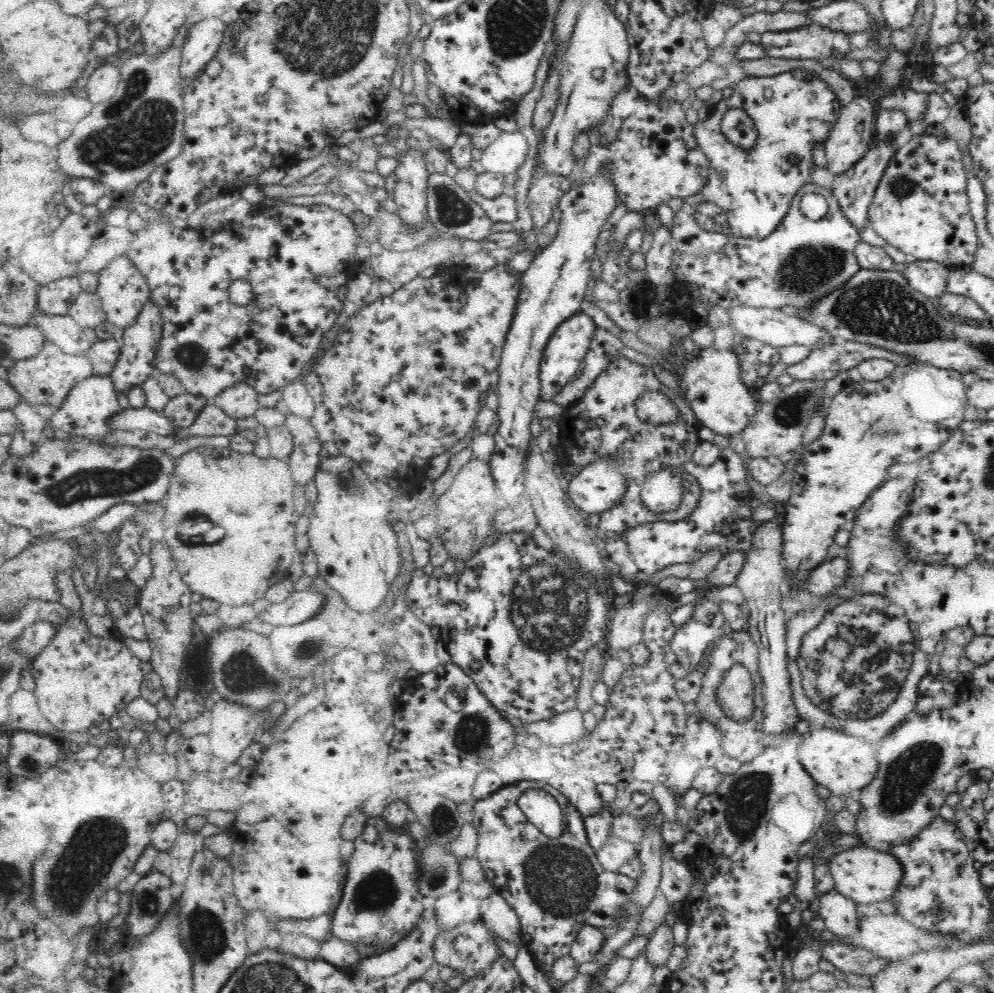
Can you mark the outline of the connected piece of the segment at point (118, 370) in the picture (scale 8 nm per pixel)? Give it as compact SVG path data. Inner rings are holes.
M148 297L138 313L134 325L118 334L121 343L120 354L116 368L113 369L110 377L121 398L125 398L132 386L141 385L150 376L156 374L154 358L156 358L156 348L160 343L162 334L163 318L162 313L160 313L160 305L154 303L152 298Z

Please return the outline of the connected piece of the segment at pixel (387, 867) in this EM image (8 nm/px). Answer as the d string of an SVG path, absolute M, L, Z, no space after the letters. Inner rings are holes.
M368 817L367 824L365 825L363 834L352 841L348 846L346 854L347 869L345 873L345 884L343 886L343 892L341 893L340 902L337 904L336 910L332 914L332 920L330 924L329 936L334 936L337 939L341 939L344 943L349 943L354 949L361 955L362 958L369 958L379 956L386 951L389 951L394 947L402 938L404 938L414 928L416 922L419 921L424 904L427 902L426 898L418 892L416 889L416 878L418 878L418 867L416 867L416 844L415 840L411 837L408 830L408 824L402 831L390 831L386 823L379 817Z

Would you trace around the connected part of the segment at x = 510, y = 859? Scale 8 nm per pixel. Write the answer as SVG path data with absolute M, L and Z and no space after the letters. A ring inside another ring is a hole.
M525 766L511 771L506 784L498 792L483 800L474 799L466 808L466 813L479 835L475 857L482 864L485 877L496 889L496 893L518 913L522 941L542 974L550 977L554 962L570 953L574 935L580 925L588 924L600 928L615 925L621 904L625 901L624 893L634 890L635 880L602 869L596 853L588 844L584 818L570 802L566 801L565 796L556 786L548 784L534 767ZM532 786L544 788L552 793L564 807L565 830L559 838L552 839L540 833L517 806L517 800L522 791Z

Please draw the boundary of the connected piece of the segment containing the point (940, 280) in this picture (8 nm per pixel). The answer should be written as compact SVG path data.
M903 259L898 267L908 284L927 297L937 298L947 290L947 278L952 270L948 265L932 260Z

